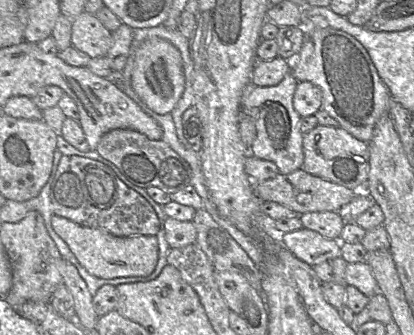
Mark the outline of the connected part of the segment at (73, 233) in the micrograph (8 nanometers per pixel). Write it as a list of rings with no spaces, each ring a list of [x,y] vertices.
[[[56,215],[52,216],[51,225],[54,231],[66,242],[79,263],[91,275],[98,278],[146,277],[156,267],[159,255],[156,235],[118,237],[101,229],[81,226]]]

